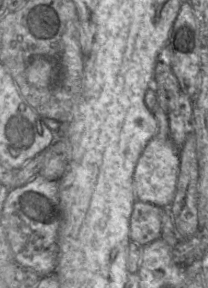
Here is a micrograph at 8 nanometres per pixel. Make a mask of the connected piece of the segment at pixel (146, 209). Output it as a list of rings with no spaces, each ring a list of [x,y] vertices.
[[[136,201],[130,219],[130,239],[145,246],[161,238],[161,217],[164,208]]]

